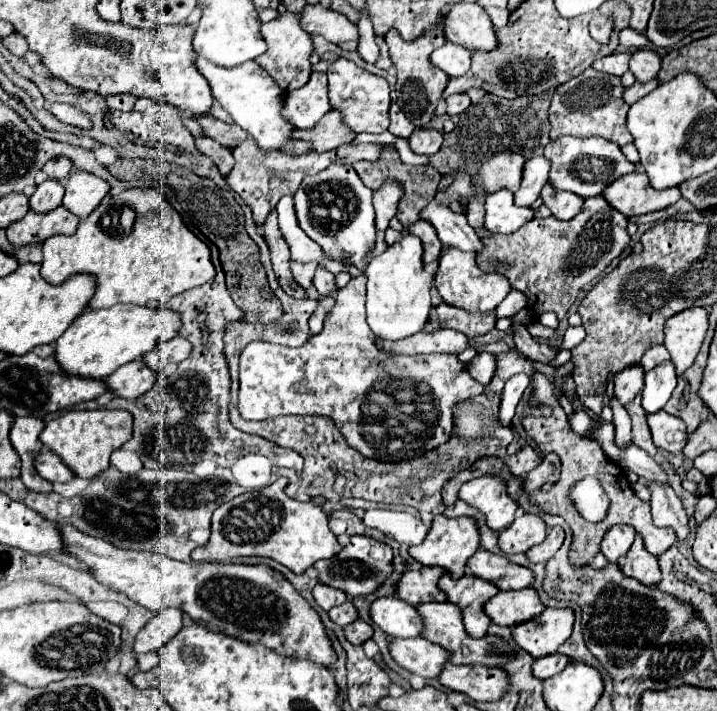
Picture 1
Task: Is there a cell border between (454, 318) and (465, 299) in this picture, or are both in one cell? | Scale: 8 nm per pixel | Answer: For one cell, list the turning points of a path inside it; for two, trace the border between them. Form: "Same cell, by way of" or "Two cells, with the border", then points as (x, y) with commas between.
Two cells, with the border (443, 302), (447, 303), (447, 305), (464, 309), (467, 313), (472, 314), (486, 315), (495, 310)

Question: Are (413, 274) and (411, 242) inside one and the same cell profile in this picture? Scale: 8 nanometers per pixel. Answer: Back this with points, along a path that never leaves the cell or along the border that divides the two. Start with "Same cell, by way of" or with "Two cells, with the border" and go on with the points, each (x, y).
Same cell, by way of (406, 259)

